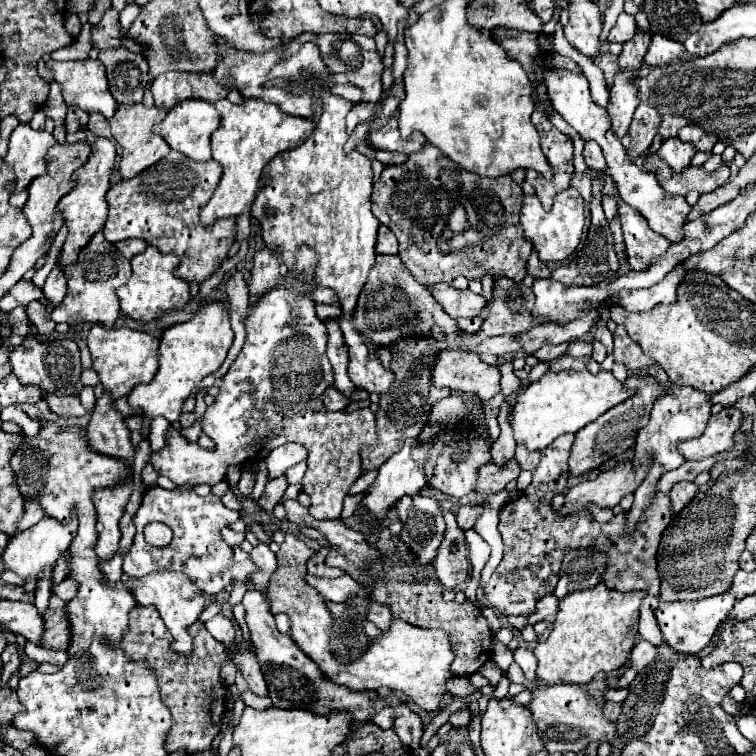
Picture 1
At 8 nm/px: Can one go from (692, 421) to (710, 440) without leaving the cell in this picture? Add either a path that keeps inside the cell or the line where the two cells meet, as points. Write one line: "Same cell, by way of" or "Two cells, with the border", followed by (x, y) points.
Two cells, with the border (686, 460), (678, 450), (678, 444), (681, 441), (688, 440), (688, 438), (700, 437), (705, 432), (707, 423), (712, 415)

